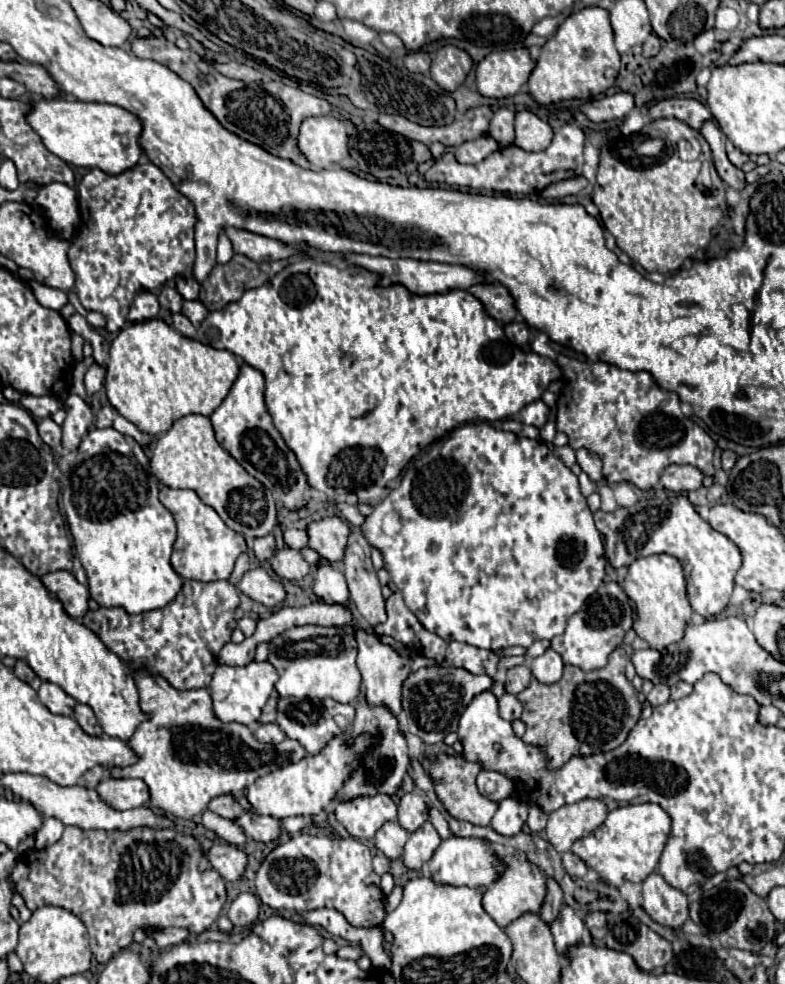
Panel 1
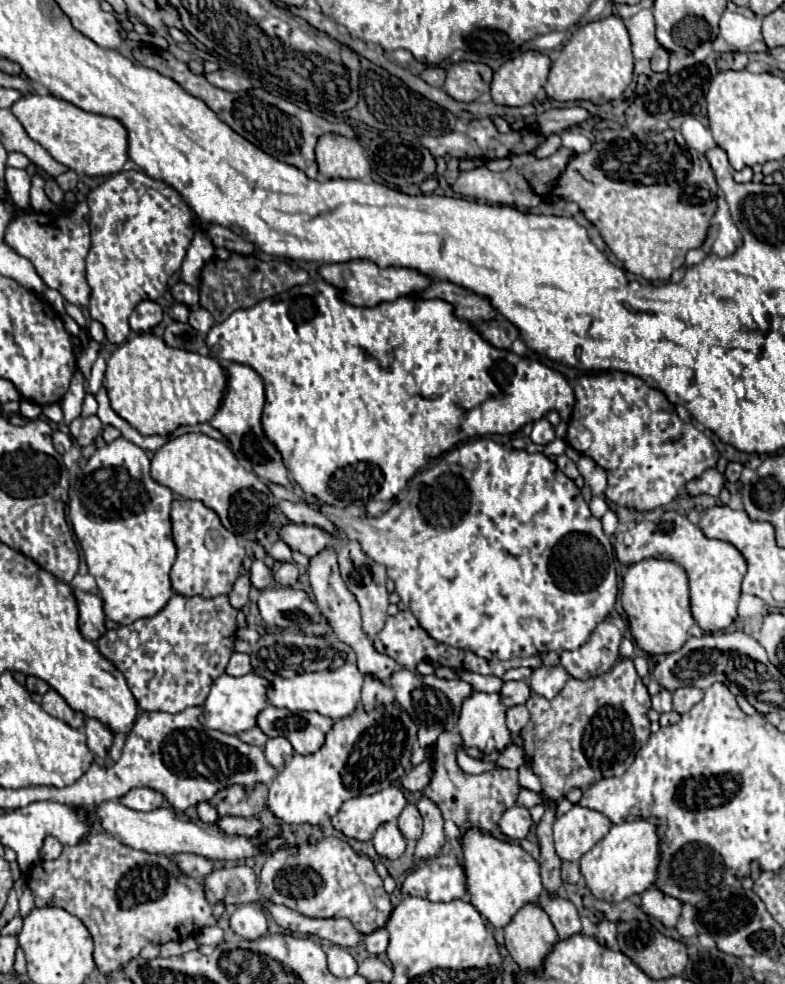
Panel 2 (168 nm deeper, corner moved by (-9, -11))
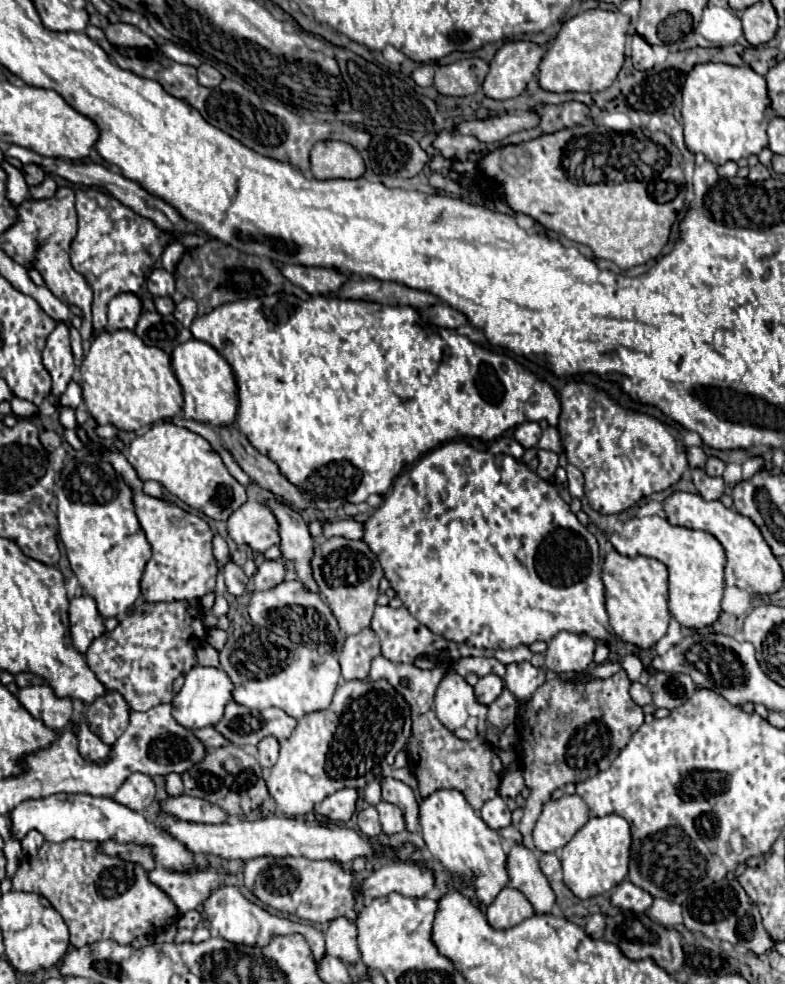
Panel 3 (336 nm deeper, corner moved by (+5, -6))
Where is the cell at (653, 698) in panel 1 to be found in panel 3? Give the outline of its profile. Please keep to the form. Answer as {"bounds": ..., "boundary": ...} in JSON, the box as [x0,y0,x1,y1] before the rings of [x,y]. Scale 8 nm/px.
{"bounds":[629,682,651,706],"boundary":[[[633,682],[631,688],[629,688],[629,694],[633,698],[635,704],[639,706],[645,706],[645,704],[651,704],[651,692],[647,690],[647,686],[643,686],[641,682]]]}

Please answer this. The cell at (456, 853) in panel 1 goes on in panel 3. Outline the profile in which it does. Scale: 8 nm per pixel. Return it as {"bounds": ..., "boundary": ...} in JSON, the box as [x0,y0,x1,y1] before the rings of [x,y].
{"bounds":[361,864,435,900],"boundary":[[[383,864],[379,870],[375,868],[363,882],[361,882],[361,896],[365,900],[379,898],[391,892],[409,898],[421,898],[429,894],[435,886],[433,876],[429,872],[417,872],[413,864]]]}

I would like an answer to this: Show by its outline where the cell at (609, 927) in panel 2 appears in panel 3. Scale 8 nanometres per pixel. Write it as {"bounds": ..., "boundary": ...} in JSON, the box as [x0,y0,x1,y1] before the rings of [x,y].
{"bounds":[585,914,605,938],"boundary":[[[593,914],[587,918],[587,924],[585,924],[585,932],[589,932],[589,936],[593,938],[603,938],[603,932],[605,932],[605,916],[603,914]]]}

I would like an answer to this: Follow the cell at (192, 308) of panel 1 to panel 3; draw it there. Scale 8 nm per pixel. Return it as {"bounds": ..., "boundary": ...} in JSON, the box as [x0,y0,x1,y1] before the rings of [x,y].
{"bounds":[173,300,197,328],"boundary":[[[181,300],[181,302],[175,306],[175,312],[173,312],[173,316],[175,316],[185,328],[191,326],[195,314],[197,314],[197,304],[195,304],[195,300]]]}

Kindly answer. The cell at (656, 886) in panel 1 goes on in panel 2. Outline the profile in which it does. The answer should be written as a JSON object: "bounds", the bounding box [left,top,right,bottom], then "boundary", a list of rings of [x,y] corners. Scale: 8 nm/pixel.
{"bounds":[641,887,683,927],"boundary":[[[651,887],[651,889],[647,889],[647,893],[641,895],[641,909],[647,915],[659,919],[665,927],[675,927],[681,917],[683,903],[675,897],[665,895],[657,887]]]}

